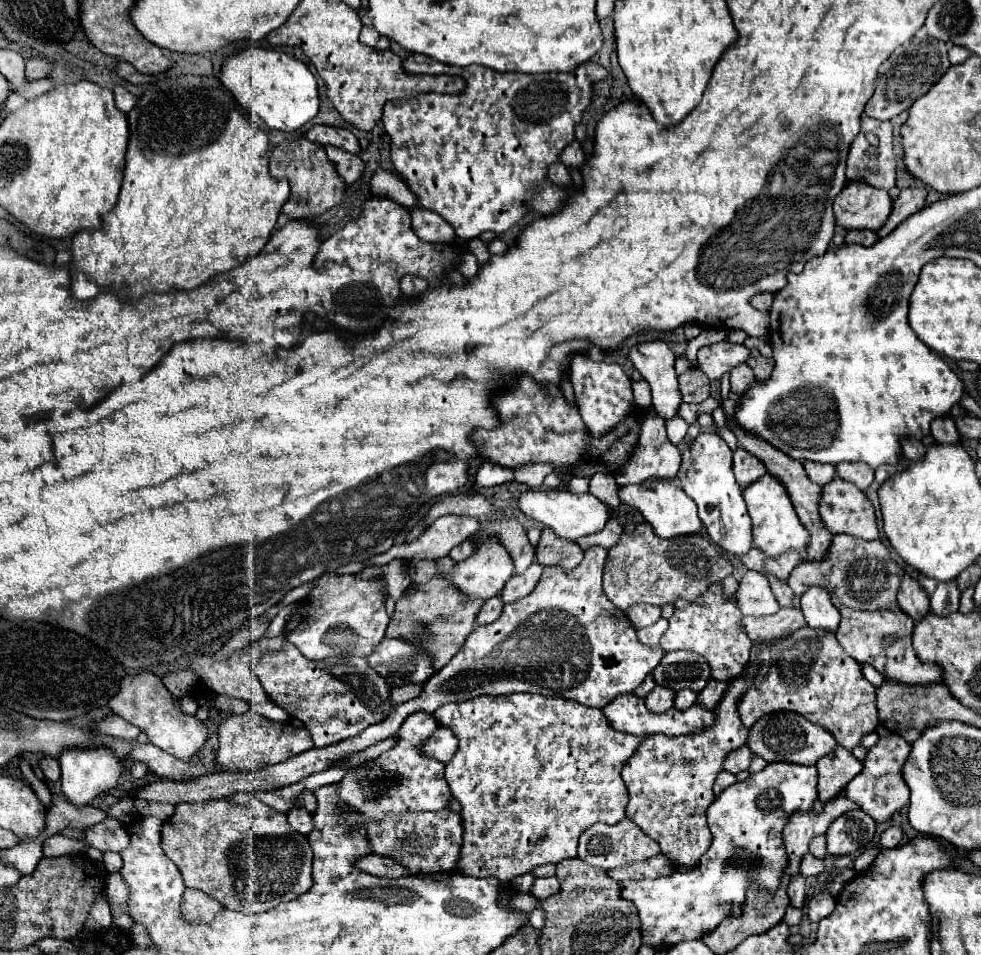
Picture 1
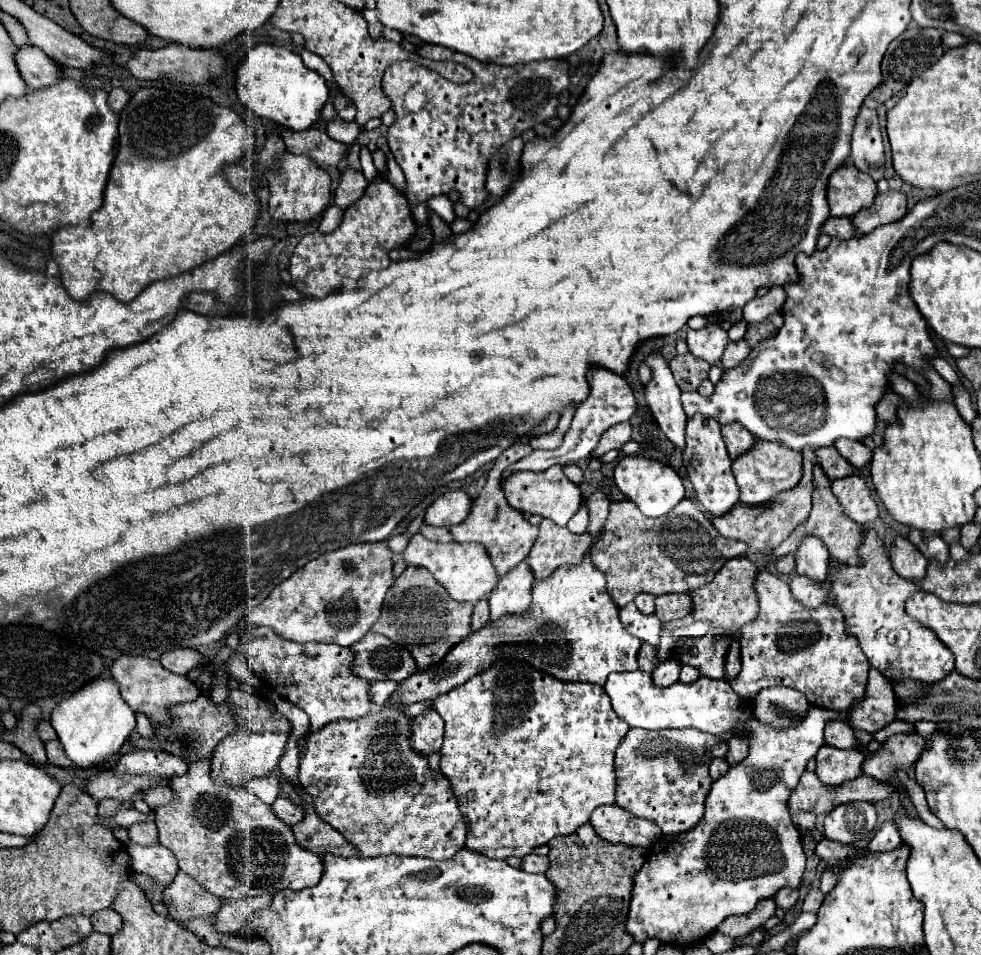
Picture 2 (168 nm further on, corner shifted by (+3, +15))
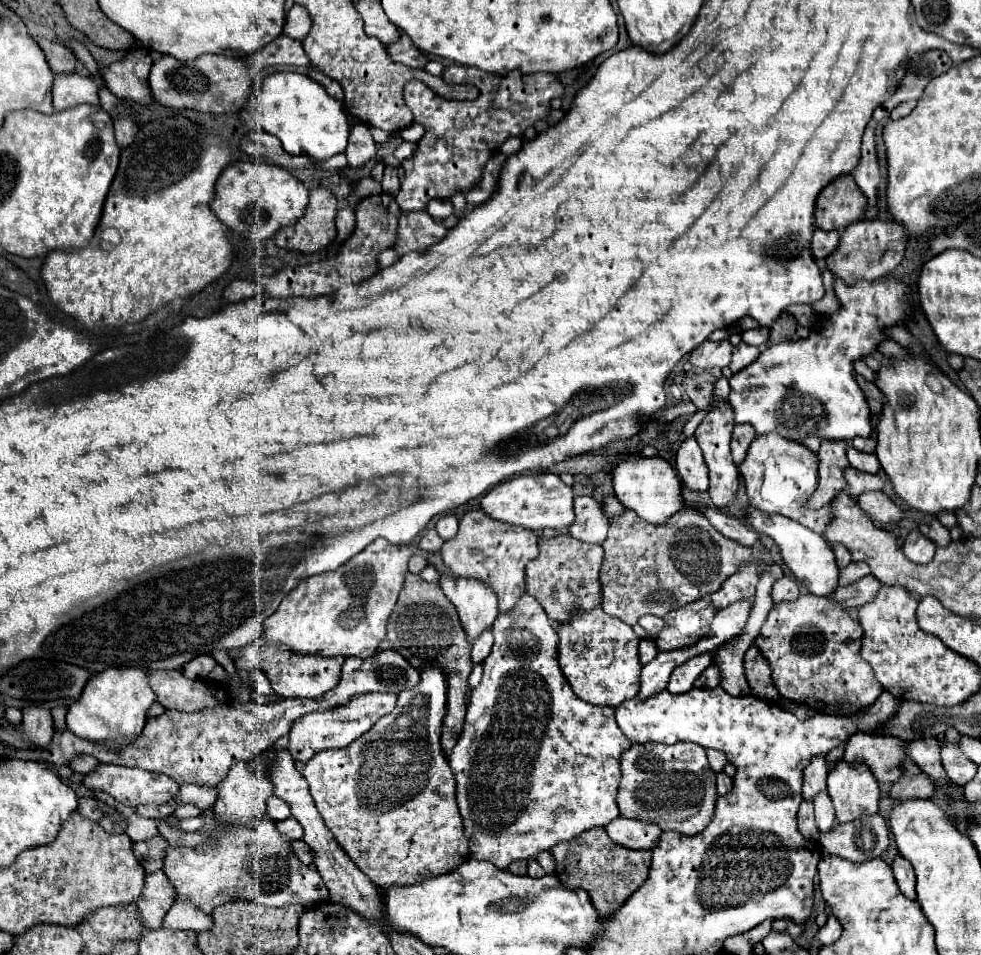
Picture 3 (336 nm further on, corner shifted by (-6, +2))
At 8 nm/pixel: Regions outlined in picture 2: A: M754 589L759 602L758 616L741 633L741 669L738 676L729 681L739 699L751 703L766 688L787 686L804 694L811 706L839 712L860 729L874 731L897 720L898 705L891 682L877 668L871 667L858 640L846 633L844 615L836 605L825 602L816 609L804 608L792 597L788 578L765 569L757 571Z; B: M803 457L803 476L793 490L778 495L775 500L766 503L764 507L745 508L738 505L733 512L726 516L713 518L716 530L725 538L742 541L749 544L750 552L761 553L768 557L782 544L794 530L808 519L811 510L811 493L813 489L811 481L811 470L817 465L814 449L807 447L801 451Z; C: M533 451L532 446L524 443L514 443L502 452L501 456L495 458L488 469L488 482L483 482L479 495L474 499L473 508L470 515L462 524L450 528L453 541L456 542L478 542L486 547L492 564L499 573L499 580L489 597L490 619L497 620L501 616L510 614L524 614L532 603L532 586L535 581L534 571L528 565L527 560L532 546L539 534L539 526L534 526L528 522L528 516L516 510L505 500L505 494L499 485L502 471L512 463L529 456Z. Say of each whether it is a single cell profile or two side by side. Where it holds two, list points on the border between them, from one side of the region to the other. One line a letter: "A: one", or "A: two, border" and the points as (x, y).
A: two, border (871, 667), (868, 671), (863, 698), (853, 706), (847, 713), (847, 716)
B: one
C: two, border (524, 561), (511, 567), (499, 577)

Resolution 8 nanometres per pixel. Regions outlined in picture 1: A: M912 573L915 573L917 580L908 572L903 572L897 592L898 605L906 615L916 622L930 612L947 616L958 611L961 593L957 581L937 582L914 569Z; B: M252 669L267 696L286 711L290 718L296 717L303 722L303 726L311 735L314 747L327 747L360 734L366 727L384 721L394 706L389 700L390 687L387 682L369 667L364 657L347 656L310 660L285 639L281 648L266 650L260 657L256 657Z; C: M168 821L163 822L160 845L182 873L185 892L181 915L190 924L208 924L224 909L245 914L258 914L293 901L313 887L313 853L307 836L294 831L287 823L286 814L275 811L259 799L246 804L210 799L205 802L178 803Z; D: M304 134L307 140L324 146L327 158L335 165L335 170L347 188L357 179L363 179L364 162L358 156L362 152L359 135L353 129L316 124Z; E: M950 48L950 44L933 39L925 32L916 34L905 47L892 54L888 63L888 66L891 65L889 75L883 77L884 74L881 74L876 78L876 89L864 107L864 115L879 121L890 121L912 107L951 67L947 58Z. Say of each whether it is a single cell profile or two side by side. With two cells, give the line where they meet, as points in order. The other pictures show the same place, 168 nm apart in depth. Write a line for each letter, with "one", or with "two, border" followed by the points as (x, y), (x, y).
A: two, border (917, 580), (929, 597), (930, 611)
B: one
C: two, border (186, 888), (196, 888), (206, 892), (224, 908)
D: two, border (324, 146), (332, 144), (357, 155)
E: one

